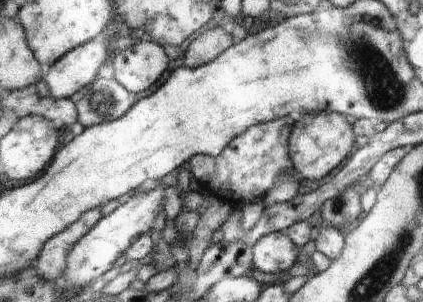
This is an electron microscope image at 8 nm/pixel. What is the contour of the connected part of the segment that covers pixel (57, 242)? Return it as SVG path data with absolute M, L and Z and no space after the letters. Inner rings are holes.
M95 210L85 214L81 222L74 222L67 229L57 233L45 246L43 252L36 258L34 269L45 279L54 282L61 281L68 265L68 254L72 248L97 224L101 216L95 216Z

